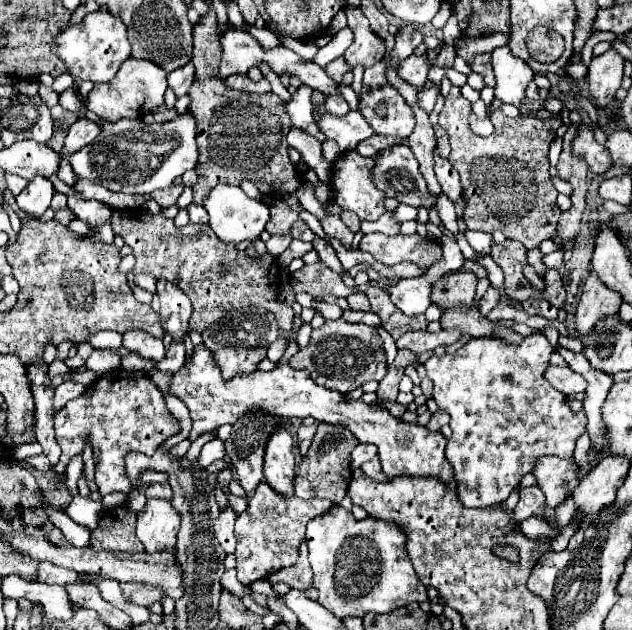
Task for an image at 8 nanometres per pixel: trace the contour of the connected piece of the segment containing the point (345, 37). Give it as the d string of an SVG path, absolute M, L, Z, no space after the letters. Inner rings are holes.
M350 27L340 29L340 31L330 39L330 43L324 45L324 47L316 53L316 57L314 57L312 61L316 61L320 67L326 67L330 61L334 61L334 59L338 59L340 55L344 55L344 51L346 51L346 47L348 47L350 43L352 43Z

